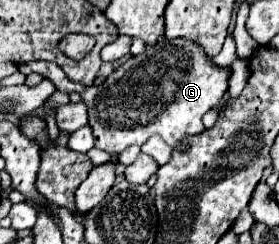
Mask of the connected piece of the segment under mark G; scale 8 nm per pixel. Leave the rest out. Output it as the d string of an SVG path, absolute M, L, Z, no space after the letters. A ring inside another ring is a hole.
M189 38L165 40L147 46L145 52L129 56L97 88L71 82L53 62L29 62L19 66L19 70L23 74L43 74L61 92L79 92L89 110L89 126L93 128L95 148L117 154L133 144L143 146L153 134L159 134L169 146L177 146L187 134L203 132L205 126L201 118L205 112L219 106L231 78L229 68L217 66L205 50Z

